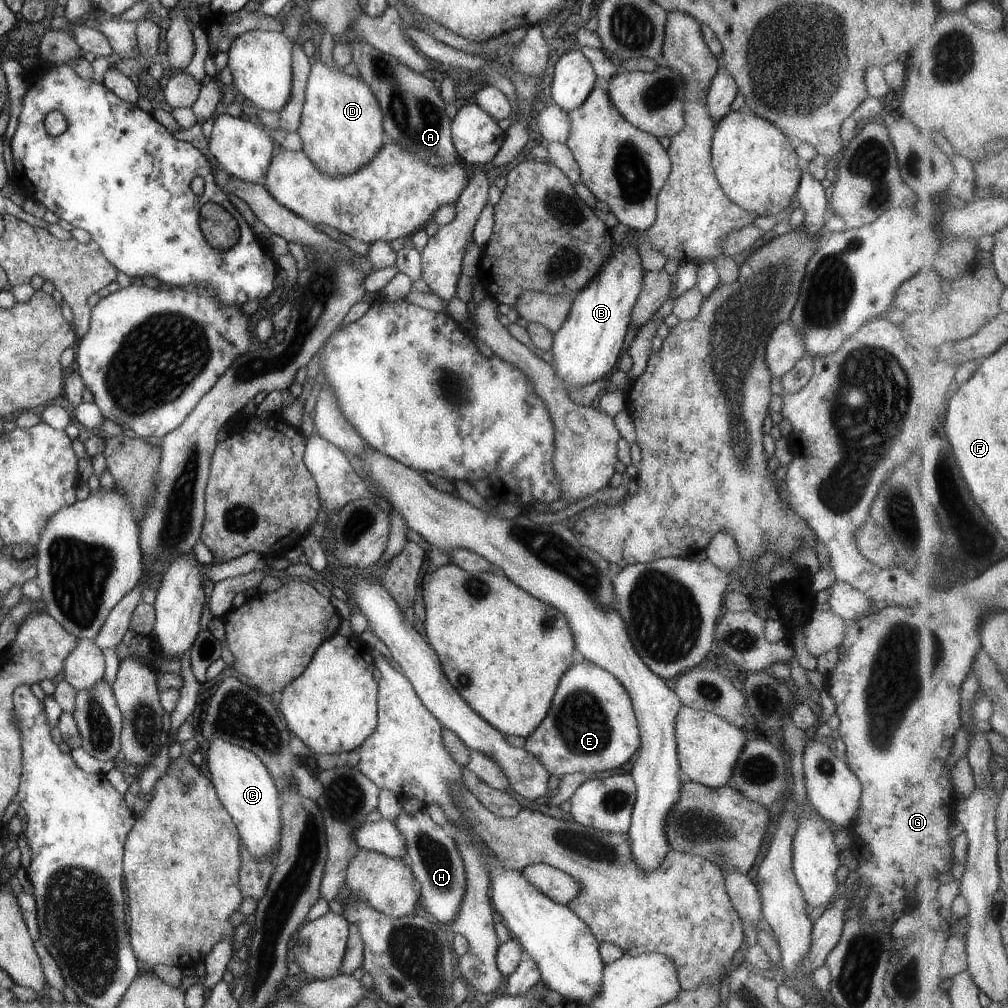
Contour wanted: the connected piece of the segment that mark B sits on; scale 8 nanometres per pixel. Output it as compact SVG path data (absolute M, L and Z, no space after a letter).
M616 246L614 254L600 268L600 274L596 274L596 278L592 278L592 282L588 282L588 286L584 286L580 292L576 293L566 322L562 324L560 330L553 334L553 344L550 350L553 354L554 374L560 382L564 382L567 390L580 389L593 384L618 369L619 359L624 354L624 341L630 327L632 308L640 294L640 282L642 282L645 272L640 254L636 249L630 248L630 246L624 246L624 248Z

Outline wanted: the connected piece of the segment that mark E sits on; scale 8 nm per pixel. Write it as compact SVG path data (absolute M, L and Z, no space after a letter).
M584 660L564 672L552 705L540 726L526 738L524 749L540 758L550 775L614 770L627 763L640 747L632 702L616 676Z

